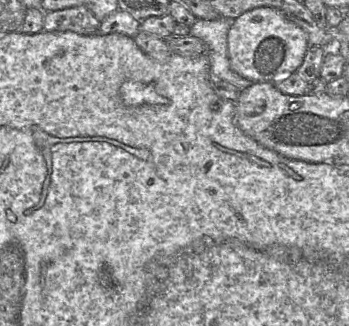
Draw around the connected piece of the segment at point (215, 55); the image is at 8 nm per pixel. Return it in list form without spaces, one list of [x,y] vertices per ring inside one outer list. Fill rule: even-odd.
[[[219,17],[215,20],[197,19],[190,27],[190,35],[200,38],[207,45],[212,77],[225,80],[239,90],[253,84],[252,81],[240,76],[230,67],[228,57],[228,32],[233,20]]]

